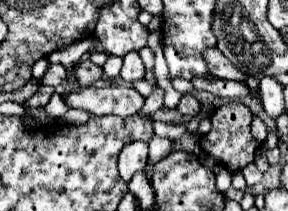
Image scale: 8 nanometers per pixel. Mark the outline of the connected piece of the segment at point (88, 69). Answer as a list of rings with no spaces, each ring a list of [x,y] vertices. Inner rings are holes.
[[[83,60],[75,68],[75,76],[77,76],[77,80],[79,80],[81,86],[91,86],[95,80],[99,80],[103,76],[103,68],[95,66],[91,60]],[[95,68],[97,68],[97,76],[95,76]]]

